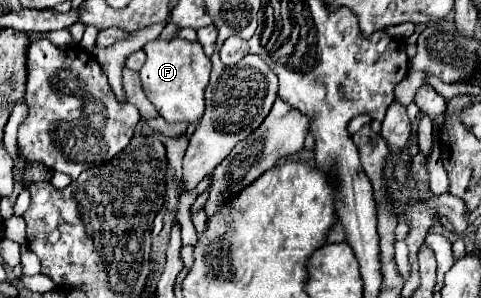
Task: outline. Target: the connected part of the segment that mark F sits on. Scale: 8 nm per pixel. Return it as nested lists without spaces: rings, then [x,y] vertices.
[[[183,38],[153,40],[143,48],[143,52],[147,54],[147,60],[139,70],[139,76],[147,98],[153,102],[159,114],[167,122],[197,122],[205,112],[203,94],[211,72],[211,60],[201,50],[201,44]]]

